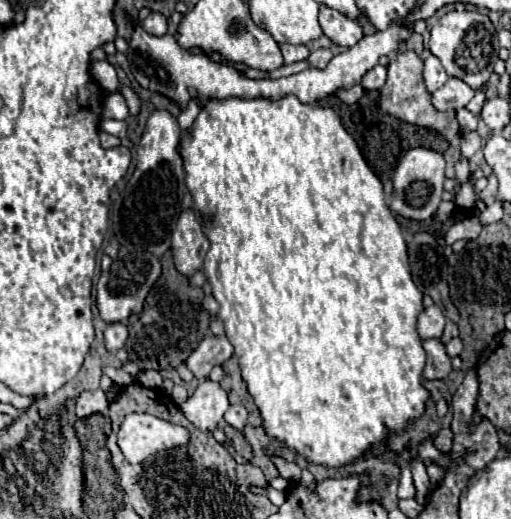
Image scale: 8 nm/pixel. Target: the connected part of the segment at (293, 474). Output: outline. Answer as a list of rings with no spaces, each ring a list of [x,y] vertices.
[[[274,457],[274,463],[280,471],[280,475],[288,481],[300,481],[300,467],[296,463],[288,463],[282,457]]]

